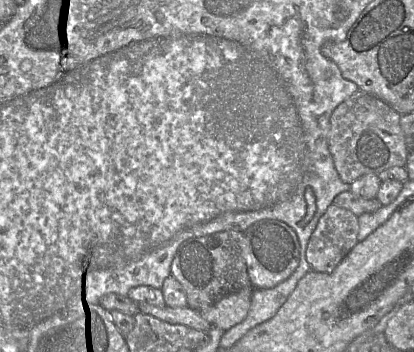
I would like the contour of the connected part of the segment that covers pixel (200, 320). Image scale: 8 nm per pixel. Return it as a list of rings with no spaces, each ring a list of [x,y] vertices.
[[[136,303],[140,312],[152,315],[172,324],[182,324],[208,332],[212,326],[199,311],[186,307],[154,306],[147,303]]]

